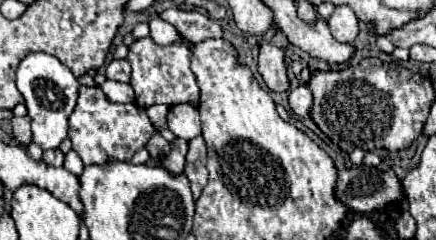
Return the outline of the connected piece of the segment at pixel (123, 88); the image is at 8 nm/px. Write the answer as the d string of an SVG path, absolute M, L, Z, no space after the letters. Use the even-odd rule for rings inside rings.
M104 81L100 85L104 91L106 99L112 103L132 103L134 101L134 91L128 83L118 83L118 81Z

